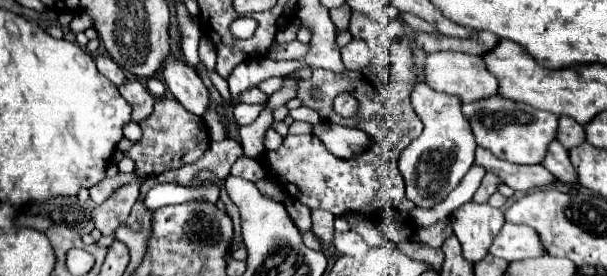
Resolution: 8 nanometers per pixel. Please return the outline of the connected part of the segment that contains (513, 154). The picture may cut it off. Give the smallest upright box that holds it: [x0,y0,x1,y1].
[461,95,557,163]

